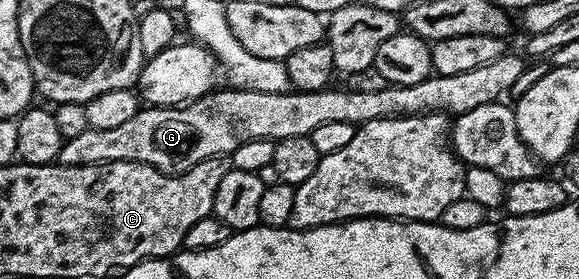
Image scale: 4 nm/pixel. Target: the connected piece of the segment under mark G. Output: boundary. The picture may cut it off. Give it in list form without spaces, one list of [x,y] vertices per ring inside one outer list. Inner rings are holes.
[[[506,52],[500,54],[491,64],[483,64],[479,68],[471,68],[471,72],[459,72],[459,76],[443,76],[433,74],[419,80],[419,84],[410,86],[391,86],[386,84],[379,92],[355,92],[348,88],[333,90],[326,88],[317,91],[301,91],[290,89],[288,92],[255,92],[254,90],[238,90],[236,88],[214,89],[202,98],[192,99],[179,106],[150,106],[138,109],[131,120],[125,121],[116,128],[95,128],[82,132],[79,136],[71,136],[61,143],[61,150],[57,153],[57,162],[63,166],[102,166],[105,162],[138,162],[154,166],[164,174],[186,174],[195,164],[208,158],[231,156],[235,148],[247,144],[251,140],[264,138],[276,140],[287,136],[310,136],[315,128],[322,124],[351,124],[358,127],[371,120],[384,118],[403,118],[407,114],[436,114],[444,112],[449,116],[456,116],[463,112],[471,112],[471,108],[483,108],[483,104],[498,101],[501,94],[508,95],[512,91],[515,80],[525,71],[526,59],[520,53]]]

